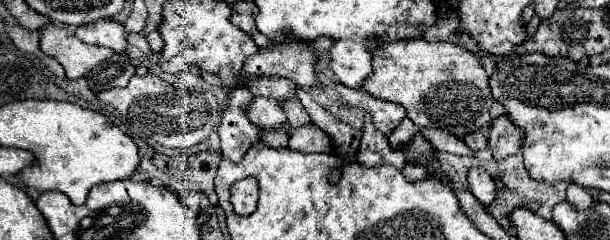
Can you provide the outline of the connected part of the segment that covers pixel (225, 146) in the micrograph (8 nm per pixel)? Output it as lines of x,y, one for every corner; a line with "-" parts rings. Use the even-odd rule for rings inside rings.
234,87
232,93
230,93
230,99
228,99
228,105
226,105
226,111
224,111
224,117
222,117
222,123
218,125
218,135
222,139
222,155
230,161
242,161
242,157
246,155
248,147
252,143
256,143
260,139
260,129
258,125
250,123
250,119
246,119
246,103
250,103
250,91
246,91
246,87

